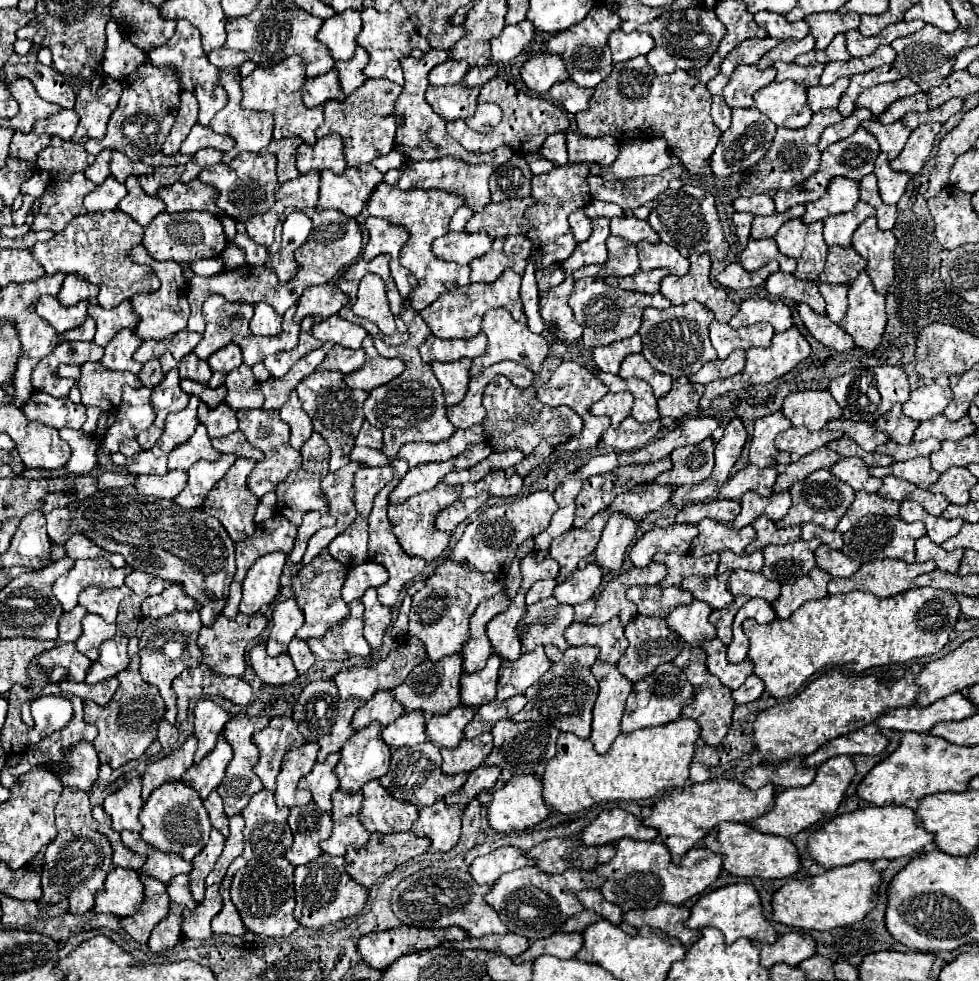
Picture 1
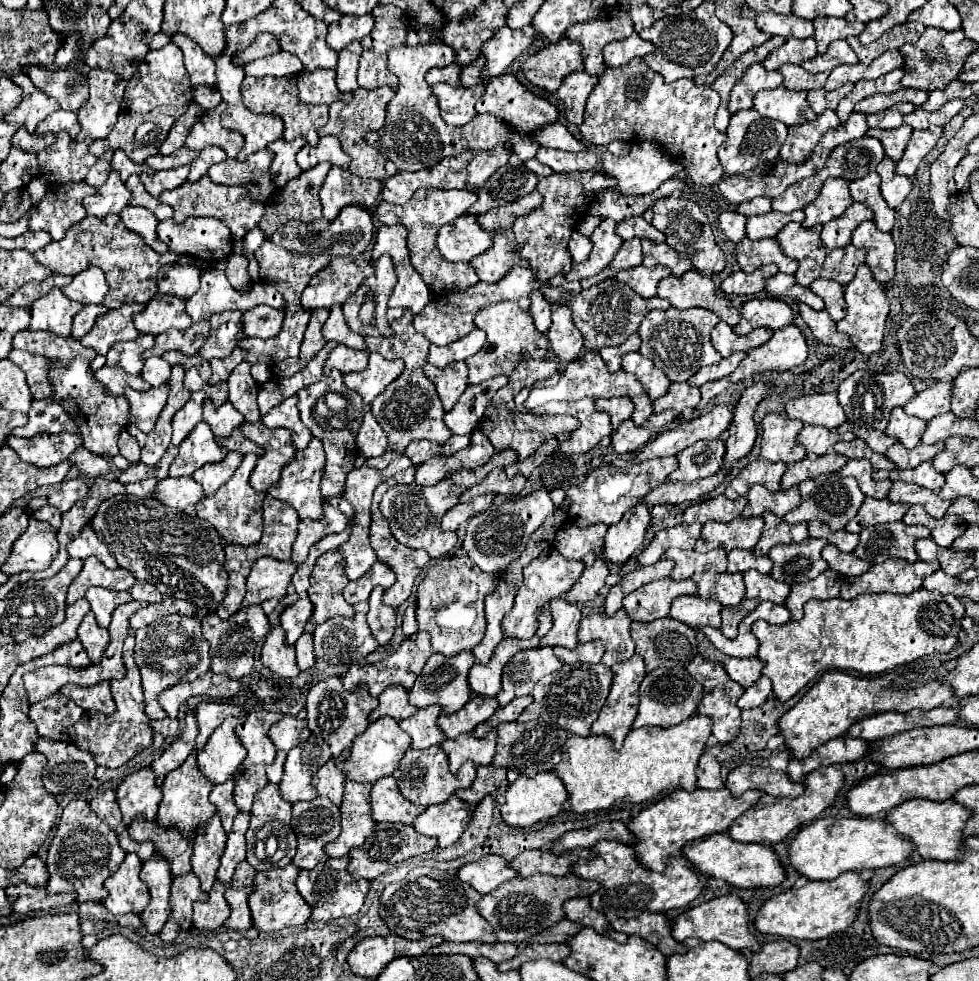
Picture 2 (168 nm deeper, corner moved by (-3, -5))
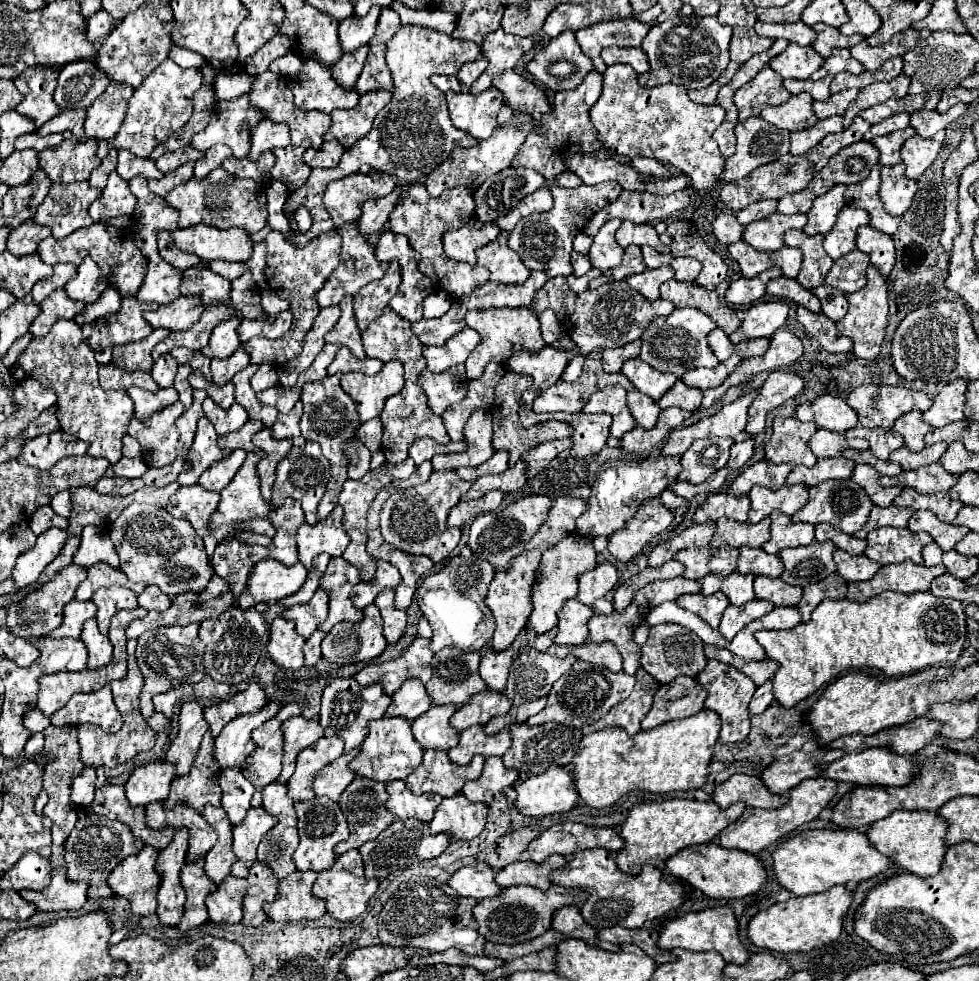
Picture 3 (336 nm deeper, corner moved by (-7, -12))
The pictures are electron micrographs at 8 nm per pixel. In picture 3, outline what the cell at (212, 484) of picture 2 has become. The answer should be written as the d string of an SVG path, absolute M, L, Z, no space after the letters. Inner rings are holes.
M233 450L231 456L223 458L223 462L215 462L211 468L207 468L205 474L199 478L199 484L207 490L223 490L233 480L233 474L241 468L245 454L245 450Z

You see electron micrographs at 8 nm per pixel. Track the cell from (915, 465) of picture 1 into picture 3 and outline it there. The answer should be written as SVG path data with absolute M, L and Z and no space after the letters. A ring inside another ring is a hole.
M939 462L937 464L929 464L923 468L915 468L915 470L907 470L901 472L899 476L881 476L879 484L881 486L911 486L917 488L919 492L939 492L939 490L951 490L951 486L955 486L957 476L949 474Z

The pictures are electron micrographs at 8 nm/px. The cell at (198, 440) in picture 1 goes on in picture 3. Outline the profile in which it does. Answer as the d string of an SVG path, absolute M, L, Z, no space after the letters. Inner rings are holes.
M207 418L199 420L199 428L195 434L195 442L187 454L187 462L183 472L179 474L177 482L181 486L189 486L189 484L197 484L199 476L217 460L229 456L231 450L227 448L219 448L217 446L217 432L213 428L213 424Z

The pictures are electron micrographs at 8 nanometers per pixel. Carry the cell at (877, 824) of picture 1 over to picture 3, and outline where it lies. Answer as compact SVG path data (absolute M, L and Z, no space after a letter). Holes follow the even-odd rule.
M803 830L783 840L771 856L777 882L793 896L825 892L837 884L859 884L891 866L889 858L871 848L867 836L859 830Z

